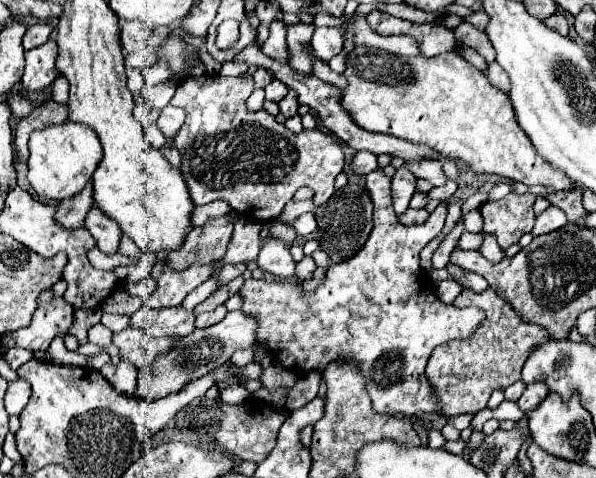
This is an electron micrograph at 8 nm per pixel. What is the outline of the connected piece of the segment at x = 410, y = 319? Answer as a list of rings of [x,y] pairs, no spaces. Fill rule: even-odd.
[[[383,169],[371,171],[365,179],[367,179],[371,201],[375,205],[375,215],[373,215],[375,227],[365,247],[353,259],[331,265],[323,285],[311,293],[303,293],[301,283],[291,283],[291,281],[269,283],[265,279],[259,279],[259,281],[247,279],[239,291],[243,297],[243,313],[253,315],[257,319],[257,343],[263,345],[283,367],[295,373],[309,373],[315,369],[323,371],[329,365],[329,361],[339,357],[353,359],[367,379],[367,391],[371,395],[373,409],[377,413],[383,413],[383,415],[403,413],[407,417],[415,413],[441,415],[441,407],[425,375],[425,365],[429,361],[429,355],[441,343],[471,339],[471,335],[483,323],[485,311],[477,307],[457,309],[455,305],[447,305],[439,301],[429,277],[419,267],[421,249],[431,239],[435,239],[445,225],[447,203],[439,203],[425,223],[407,227],[399,223],[393,211],[391,179],[383,173]]]

